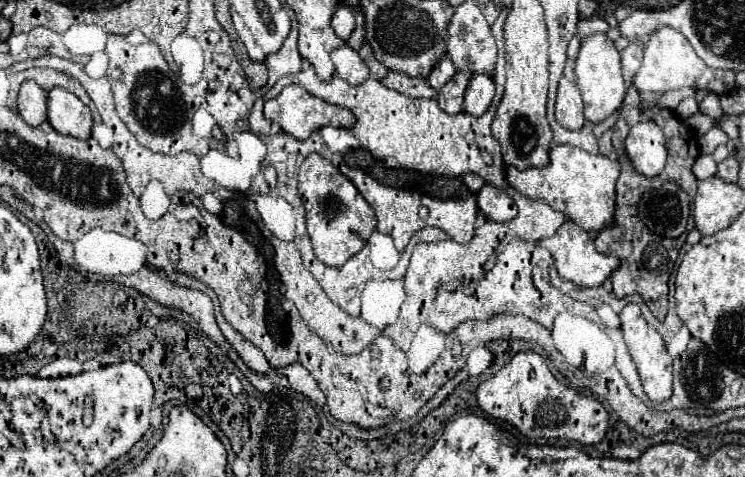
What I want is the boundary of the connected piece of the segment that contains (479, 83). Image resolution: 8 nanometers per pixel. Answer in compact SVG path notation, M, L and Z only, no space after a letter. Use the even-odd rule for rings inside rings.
M472 74L466 96L464 110L472 116L482 116L494 98L494 82L486 74Z

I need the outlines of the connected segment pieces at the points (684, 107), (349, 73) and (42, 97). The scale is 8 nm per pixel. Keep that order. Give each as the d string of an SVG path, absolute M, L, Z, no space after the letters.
M684 98L678 106L676 106L676 116L680 118L680 120L686 120L688 116L692 116L692 114L696 114L698 112L698 102L694 100L694 98Z
M348 44L336 48L330 56L332 56L332 62L336 66L336 74L342 80L346 80L348 84L356 86L368 78L368 66L358 56L358 52L354 48L350 48Z
M34 80L22 82L18 94L18 112L32 128L46 122L46 90L42 90Z

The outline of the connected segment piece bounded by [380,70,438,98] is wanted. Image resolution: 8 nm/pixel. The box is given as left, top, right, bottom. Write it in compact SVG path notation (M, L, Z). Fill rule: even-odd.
M388 70L388 74L380 82L386 88L394 88L396 92L410 96L410 98L436 98L436 94L438 94L434 88L428 86L428 82L424 78L412 78L402 72Z

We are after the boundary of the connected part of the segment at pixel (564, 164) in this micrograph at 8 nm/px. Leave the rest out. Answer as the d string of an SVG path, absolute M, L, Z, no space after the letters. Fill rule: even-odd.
M562 144L550 150L550 164L546 168L516 170L506 168L508 182L526 198L540 198L552 206L552 210L562 212L568 220L576 222L588 232L600 232L606 226L614 226L616 212L616 178L620 174L620 162L610 160L604 154L588 154L576 146Z

